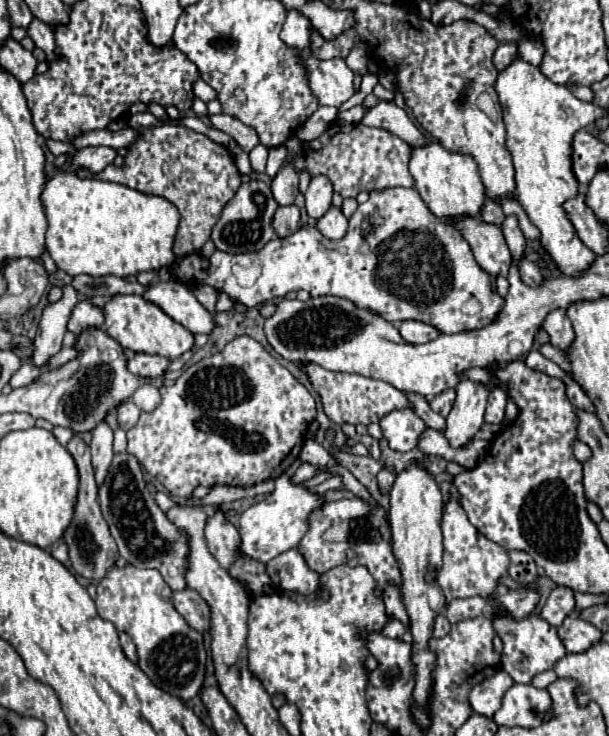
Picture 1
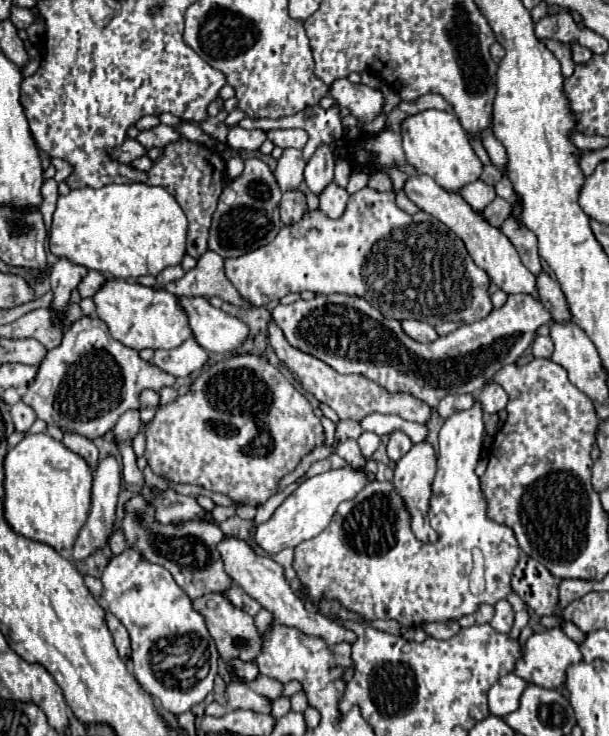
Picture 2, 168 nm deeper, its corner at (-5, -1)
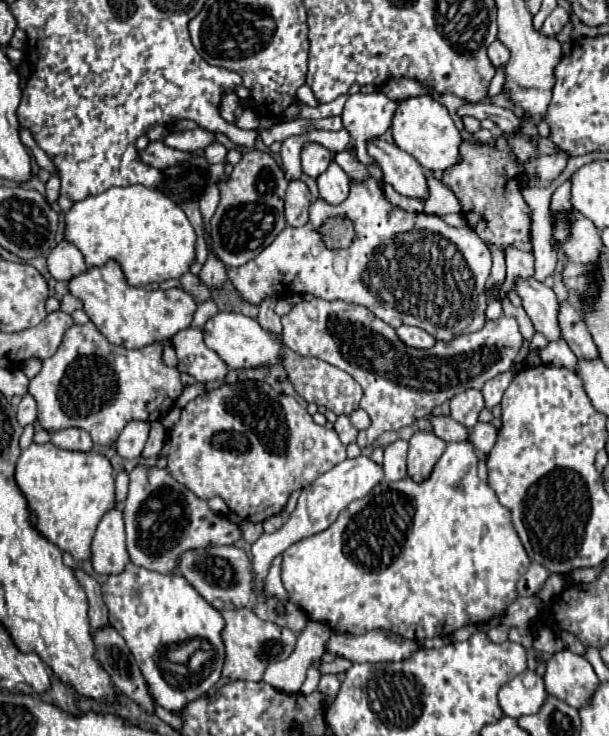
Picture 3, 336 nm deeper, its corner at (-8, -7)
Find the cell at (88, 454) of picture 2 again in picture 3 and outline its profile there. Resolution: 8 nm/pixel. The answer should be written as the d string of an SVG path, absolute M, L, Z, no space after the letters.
M66 429L66 431L52 433L52 443L68 451L84 451L84 453L92 451L92 439L82 429Z

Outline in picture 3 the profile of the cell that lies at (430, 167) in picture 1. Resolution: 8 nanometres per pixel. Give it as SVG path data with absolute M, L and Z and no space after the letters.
M414 97L398 105L400 107L392 119L392 137L402 151L412 155L424 169L430 169L434 173L442 173L462 161L462 137L444 105L436 103L432 97Z

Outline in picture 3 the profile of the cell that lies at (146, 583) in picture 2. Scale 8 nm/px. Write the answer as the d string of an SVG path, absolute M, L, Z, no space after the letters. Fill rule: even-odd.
M130 561L122 573L108 577L108 581L102 585L102 595L110 611L110 625L124 637L156 705L164 707L170 713L178 713L190 701L206 695L208 689L220 679L224 661L220 631L224 629L224 619L194 591L194 587L188 585L182 575L162 575L138 567ZM194 637L208 641L214 651L210 669L200 669L196 675L190 673L188 665L172 663L166 657L168 645L184 643Z

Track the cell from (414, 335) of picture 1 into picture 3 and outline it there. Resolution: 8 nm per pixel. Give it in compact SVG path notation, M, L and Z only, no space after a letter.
M402 325L402 327L396 329L396 333L398 333L398 337L400 337L406 345L410 345L410 347L430 349L430 347L434 347L434 343L436 343L436 339L434 339L430 333L426 333L424 329L420 329L420 327Z

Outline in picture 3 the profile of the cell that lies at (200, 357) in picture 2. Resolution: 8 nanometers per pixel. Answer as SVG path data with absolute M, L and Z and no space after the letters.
M190 327L180 331L172 339L176 357L178 357L178 371L192 375L196 381L216 381L222 379L228 371L226 363L204 345L202 331L198 327Z

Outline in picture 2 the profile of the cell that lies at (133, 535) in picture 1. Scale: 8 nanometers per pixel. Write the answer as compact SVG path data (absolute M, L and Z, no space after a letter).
M133 495L133 499L125 503L121 527L125 531L127 543L137 549L147 561L165 567L191 599L203 597L207 593L225 593L233 585L233 579L225 573L223 559L217 551L217 545L225 535L215 523L189 521L181 527L161 525L155 521L153 507L147 505L141 495Z

